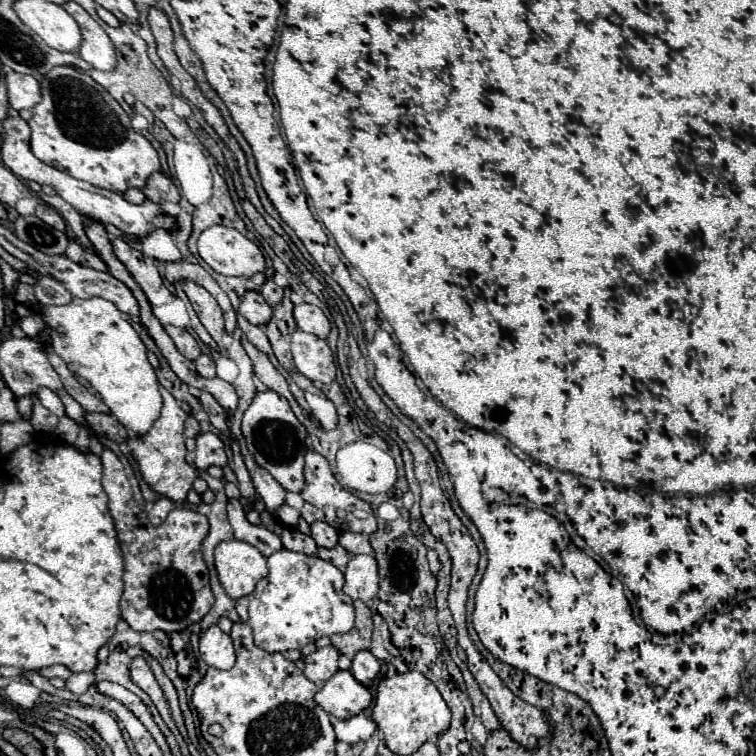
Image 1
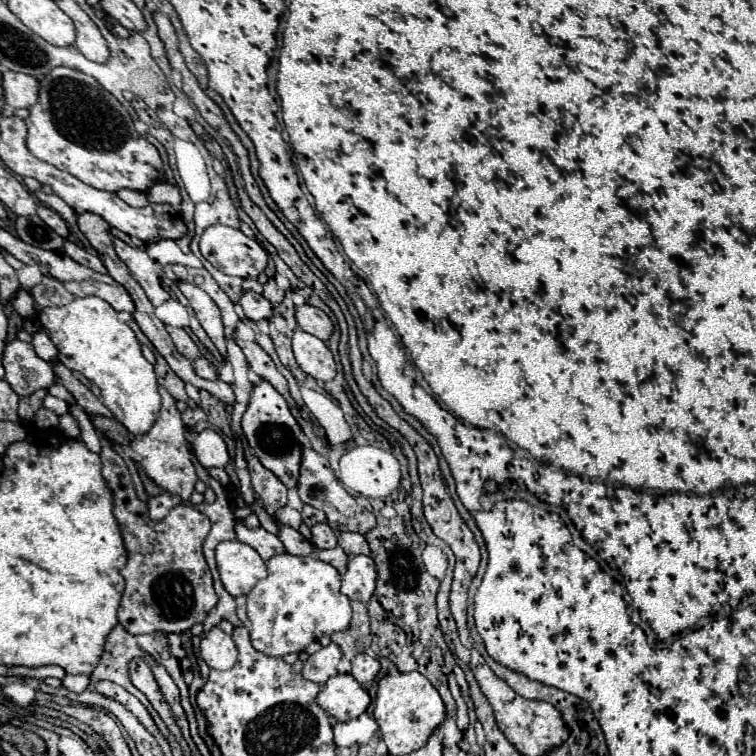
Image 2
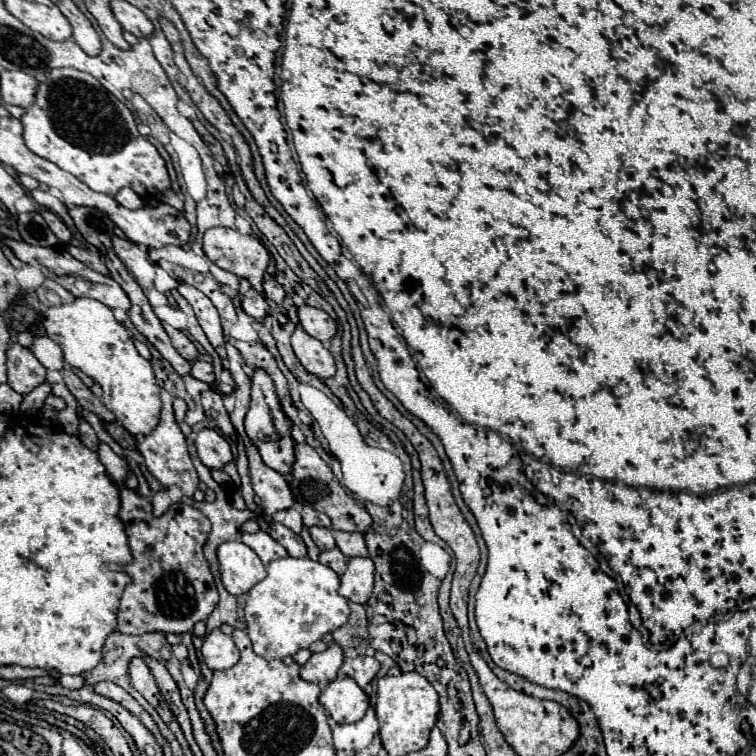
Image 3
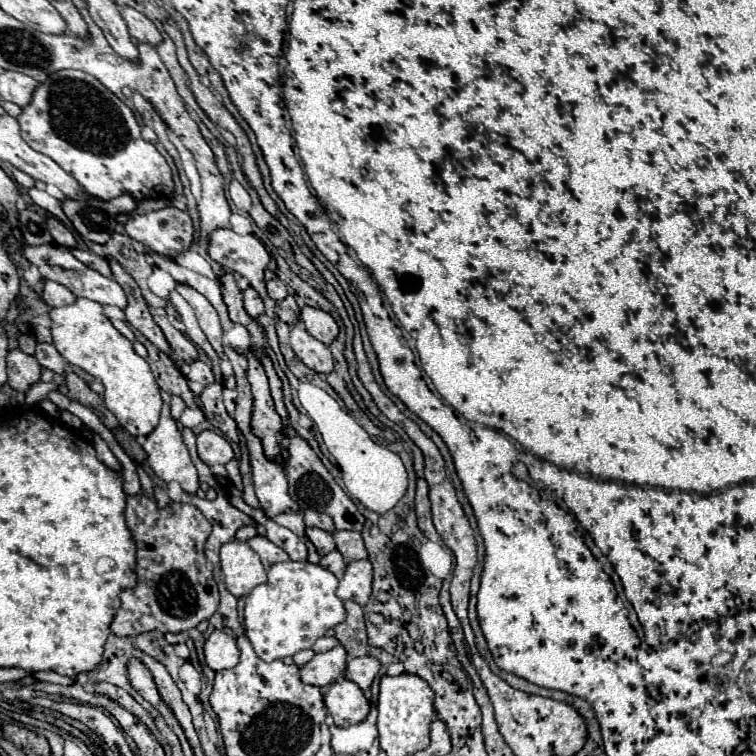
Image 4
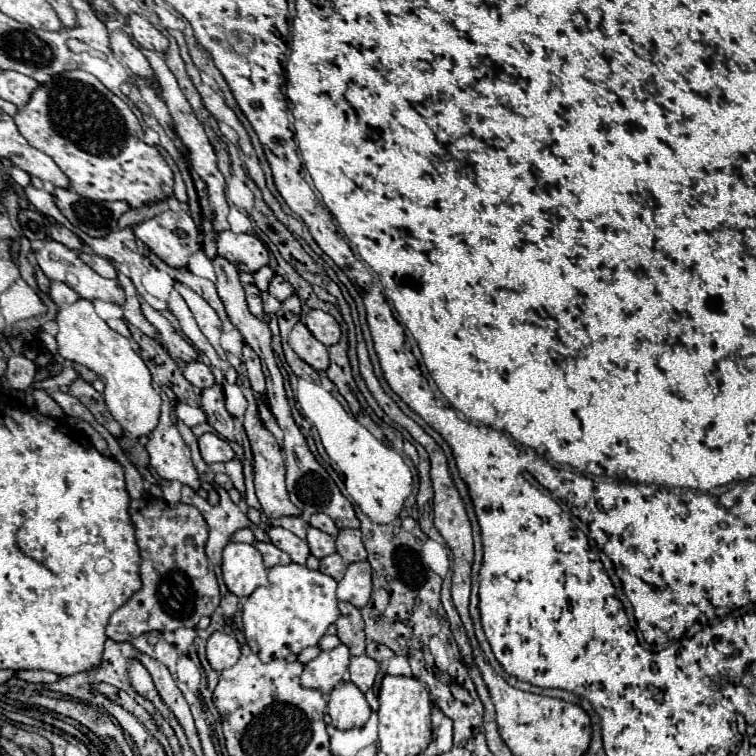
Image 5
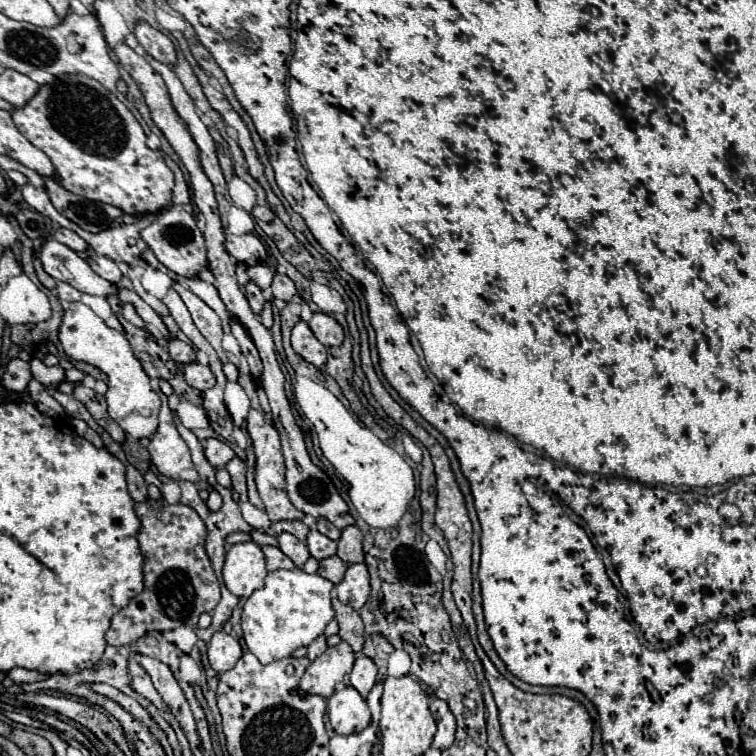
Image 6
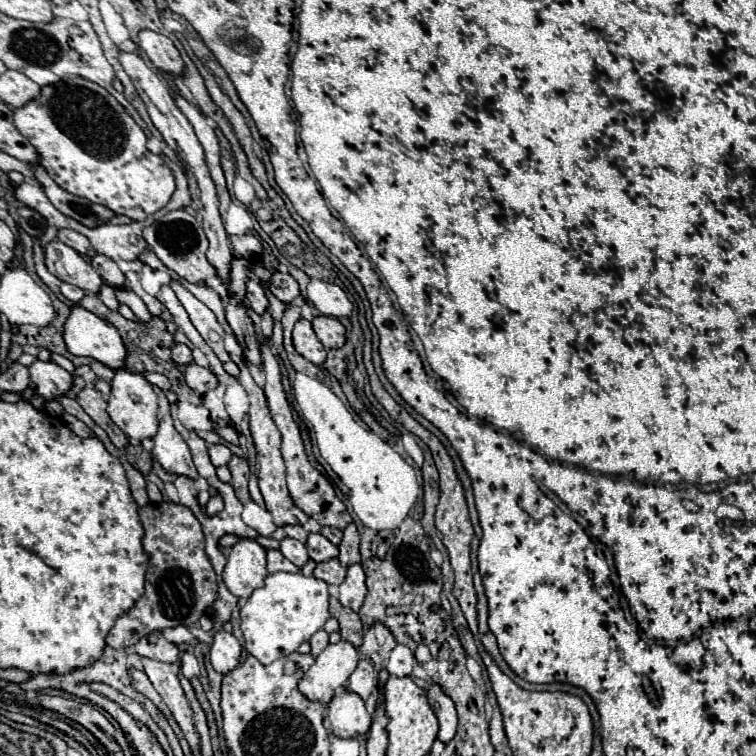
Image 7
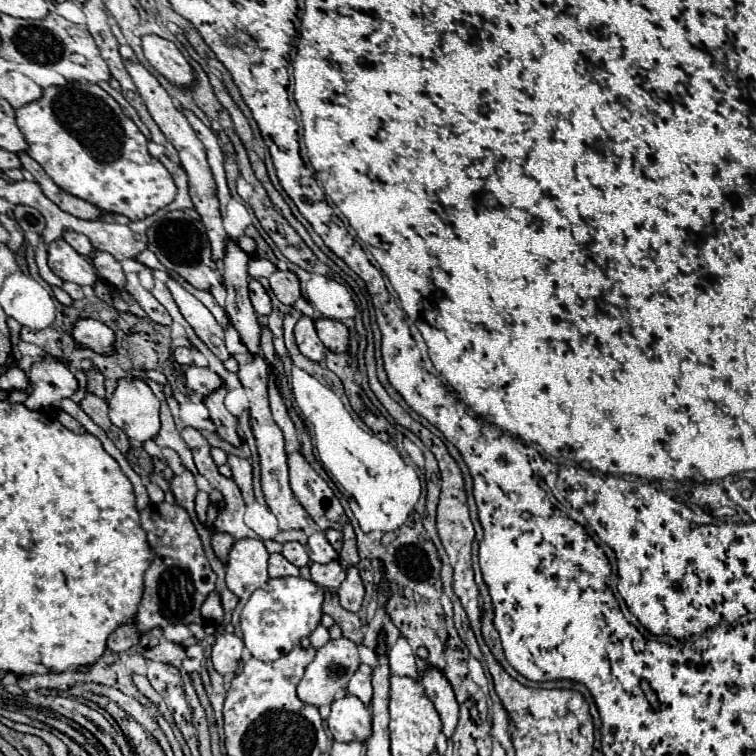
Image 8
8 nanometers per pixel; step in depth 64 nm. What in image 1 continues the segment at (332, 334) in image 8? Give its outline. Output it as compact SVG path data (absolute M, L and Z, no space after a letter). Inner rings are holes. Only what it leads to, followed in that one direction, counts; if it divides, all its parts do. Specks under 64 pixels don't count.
M310 304L294 306L294 320L300 330L316 334L318 338L326 338L330 332L330 322L318 306L310 306Z

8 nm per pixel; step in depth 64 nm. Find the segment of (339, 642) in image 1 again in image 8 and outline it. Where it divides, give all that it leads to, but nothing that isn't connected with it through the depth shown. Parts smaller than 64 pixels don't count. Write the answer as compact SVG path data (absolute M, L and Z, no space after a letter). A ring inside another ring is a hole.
M326 592L326 600L324 600L324 614L330 614L336 624L342 628L342 636L352 640L354 644L362 644L362 624L360 624L360 618L354 614L354 612L348 612L344 610L340 604L338 604L338 596L336 594L330 594Z

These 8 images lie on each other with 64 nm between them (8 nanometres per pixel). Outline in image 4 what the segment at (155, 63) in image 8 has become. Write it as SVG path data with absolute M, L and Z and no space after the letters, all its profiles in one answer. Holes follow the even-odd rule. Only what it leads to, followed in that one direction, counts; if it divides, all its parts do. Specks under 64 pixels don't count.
M130 6L122 8L120 14L122 14L122 18L128 26L130 36L134 36L138 42L148 42L148 44L160 42L160 32L156 30L156 26L144 14L140 14L138 10L134 10Z

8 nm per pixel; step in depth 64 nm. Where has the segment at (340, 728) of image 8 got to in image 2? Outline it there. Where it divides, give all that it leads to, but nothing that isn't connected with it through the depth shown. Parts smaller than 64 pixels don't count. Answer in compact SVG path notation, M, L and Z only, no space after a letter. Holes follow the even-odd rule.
M336 674L318 692L316 702L330 716L346 722L366 712L366 708L370 706L370 696L350 674Z

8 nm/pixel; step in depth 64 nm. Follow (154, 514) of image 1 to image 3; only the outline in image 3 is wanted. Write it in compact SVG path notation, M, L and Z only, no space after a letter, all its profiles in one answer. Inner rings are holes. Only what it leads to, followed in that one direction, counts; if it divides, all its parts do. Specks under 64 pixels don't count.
M160 490L160 492L156 492L152 496L152 508L154 508L156 516L162 516L170 508L170 504L172 504L172 500L170 500L170 496L168 496L166 490Z

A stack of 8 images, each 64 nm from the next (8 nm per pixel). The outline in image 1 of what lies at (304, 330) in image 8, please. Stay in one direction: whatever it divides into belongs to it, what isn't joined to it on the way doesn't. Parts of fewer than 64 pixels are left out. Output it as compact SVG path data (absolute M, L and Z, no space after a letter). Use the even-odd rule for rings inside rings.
M296 330L292 334L292 358L298 368L308 380L320 382L320 384L330 384L336 378L336 364L330 346L326 340Z

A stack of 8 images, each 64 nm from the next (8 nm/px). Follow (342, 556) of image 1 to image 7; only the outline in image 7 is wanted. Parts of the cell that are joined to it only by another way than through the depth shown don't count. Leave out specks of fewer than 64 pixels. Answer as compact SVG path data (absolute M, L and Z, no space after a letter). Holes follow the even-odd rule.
M332 558L332 560L326 560L326 562L320 562L314 570L314 576L332 584L332 586L340 586L344 582L344 576L346 576L346 568L338 562L338 558Z

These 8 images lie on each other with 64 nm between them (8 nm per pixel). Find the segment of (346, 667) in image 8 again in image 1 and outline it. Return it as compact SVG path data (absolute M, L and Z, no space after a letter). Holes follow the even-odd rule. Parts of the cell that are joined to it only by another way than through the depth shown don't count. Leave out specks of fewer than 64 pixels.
M330 644L326 648L318 648L316 652L308 654L304 658L306 668L304 668L304 676L316 684L326 682L336 670L338 670L338 650Z

